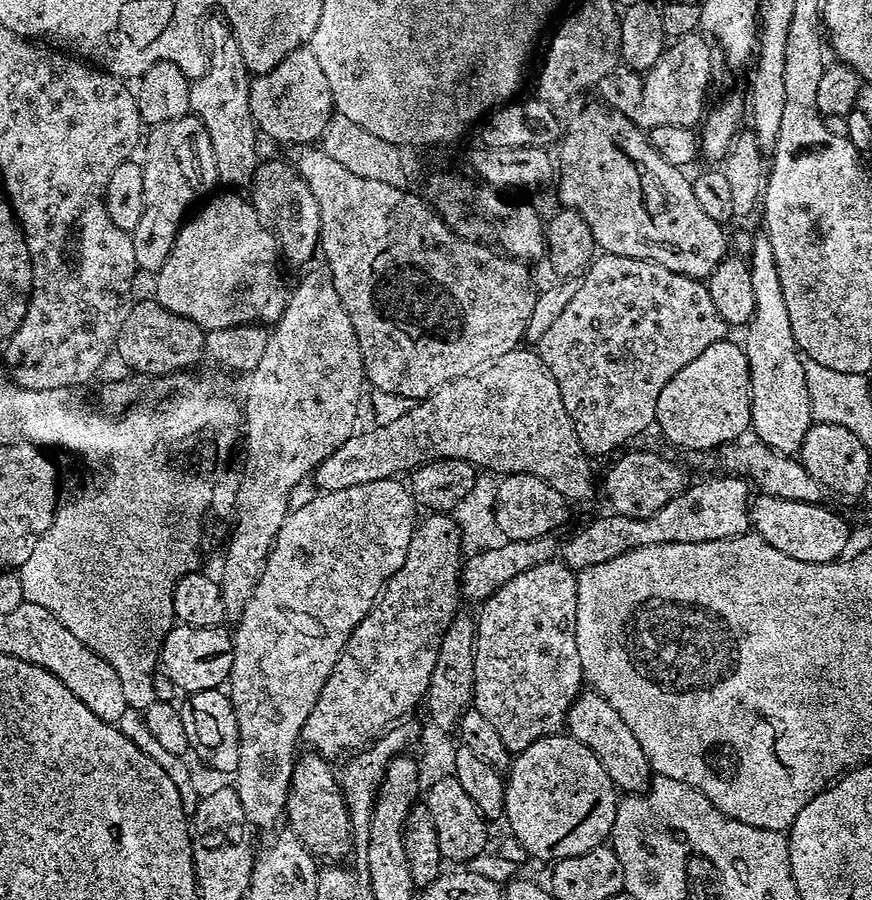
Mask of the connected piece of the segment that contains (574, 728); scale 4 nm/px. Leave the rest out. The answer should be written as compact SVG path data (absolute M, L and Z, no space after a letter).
M595 690L581 691L580 695L576 697L575 703L572 704L572 709L568 711L566 728L575 740L586 745L604 763L606 774L610 774L613 784L616 785L621 793L640 794L649 787L654 773L646 754L642 750L642 746L638 746L638 738L634 738L634 733L630 731L630 726L626 726L626 722L622 722L618 710L614 710L614 706L610 706L610 702L606 702L606 698L600 696Z

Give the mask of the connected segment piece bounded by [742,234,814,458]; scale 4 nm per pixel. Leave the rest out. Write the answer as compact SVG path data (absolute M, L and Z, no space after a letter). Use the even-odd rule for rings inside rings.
M760 234L750 255L750 271L754 282L754 302L756 310L746 326L748 341L742 347L750 366L750 384L752 386L752 426L751 435L759 443L770 446L784 456L795 457L800 451L807 431L814 423L810 406L810 390L806 390L806 370L799 346L796 345L794 330L790 327L790 310L786 310L786 294L782 292L780 268L776 265L776 255L772 241L767 235Z

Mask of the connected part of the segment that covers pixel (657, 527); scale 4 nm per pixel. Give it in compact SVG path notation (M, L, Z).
M717 475L714 480L687 487L671 503L648 520L629 516L607 514L600 516L576 542L559 551L559 559L567 568L579 574L606 564L619 556L626 556L639 548L655 544L697 544L718 542L735 536L743 536L750 528L750 485L739 476Z

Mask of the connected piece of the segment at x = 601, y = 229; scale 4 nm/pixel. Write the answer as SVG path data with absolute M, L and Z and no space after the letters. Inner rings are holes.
M600 102L596 104L584 104L576 112L576 117L572 121L567 121L566 131L563 133L562 139L559 141L560 156L558 152L558 183L555 185L556 192L560 195L560 204L565 208L582 214L582 218L586 218L586 222L590 226L590 234L594 234L596 239L596 247L601 253L609 256L621 256L622 258L638 258L639 260L649 260L650 262L658 262L658 266L666 266L666 270L674 270L678 274L686 274L695 280L707 281L708 278L724 263L728 252L728 236L725 225L714 222L714 218L708 217L703 211L702 206L698 206L698 198L694 198L694 190L692 189L692 180L687 176L685 169L670 166L670 162L666 162L666 158L662 158L662 154L658 154L658 150L654 150L654 146L648 141L648 132L640 128L634 122L630 122L630 118L626 118L621 112L615 112L614 109Z

